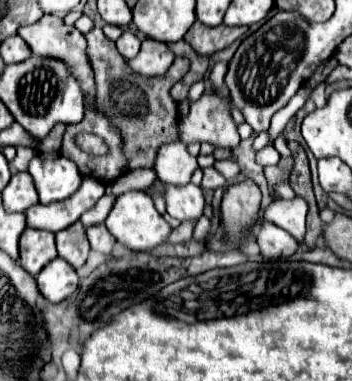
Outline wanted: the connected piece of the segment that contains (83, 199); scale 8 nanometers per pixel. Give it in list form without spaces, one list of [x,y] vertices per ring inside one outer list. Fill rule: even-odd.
[[[84,176],[82,188],[70,200],[60,200],[58,204],[34,204],[26,210],[26,220],[30,228],[60,232],[80,220],[80,216],[96,204],[96,200],[104,194],[104,184],[94,180],[92,176]]]

